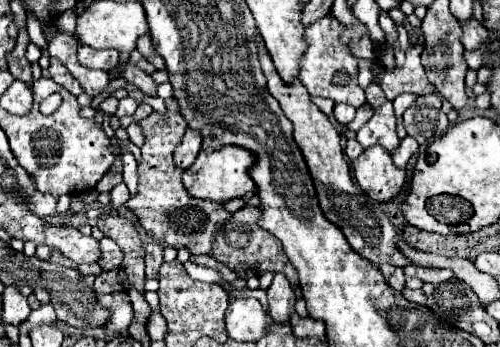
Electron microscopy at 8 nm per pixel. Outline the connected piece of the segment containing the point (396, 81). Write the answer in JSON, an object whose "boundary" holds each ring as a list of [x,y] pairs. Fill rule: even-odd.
{"boundary":[[[419,42],[411,44],[409,50],[405,52],[407,60],[401,68],[395,66],[392,71],[384,70],[379,84],[388,100],[393,101],[403,92],[411,92],[417,96],[433,92],[433,84],[427,80],[425,70],[419,62],[421,50],[423,46]]]}

